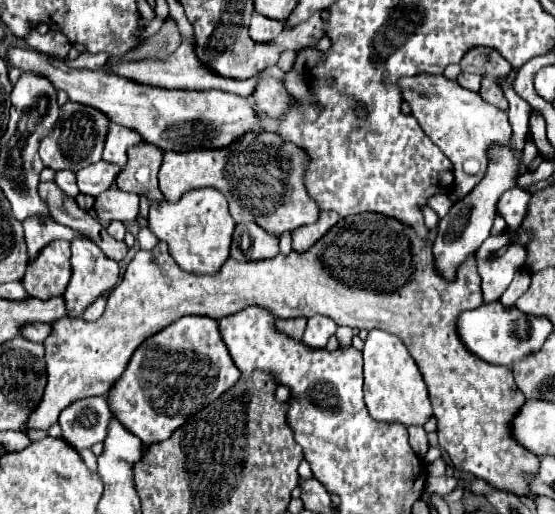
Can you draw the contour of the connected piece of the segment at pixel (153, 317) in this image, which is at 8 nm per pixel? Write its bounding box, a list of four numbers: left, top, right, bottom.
[27,213,539,497]

